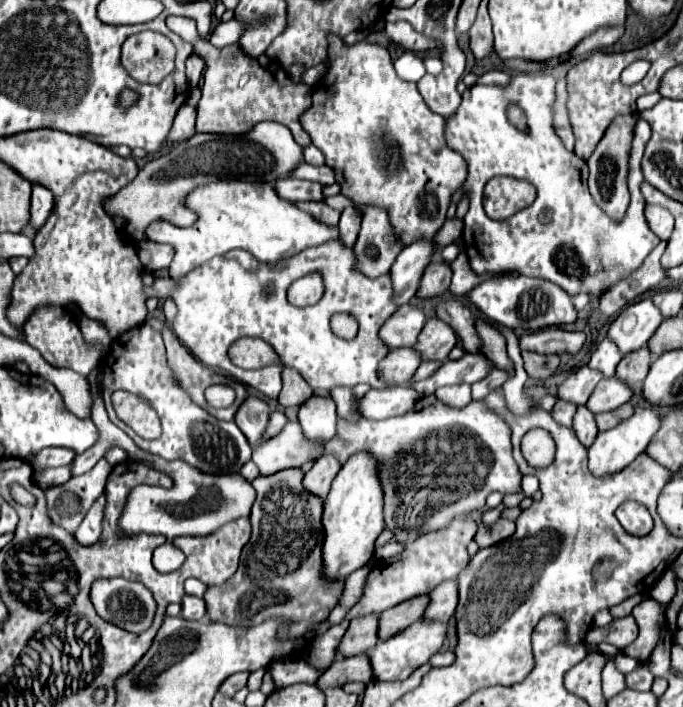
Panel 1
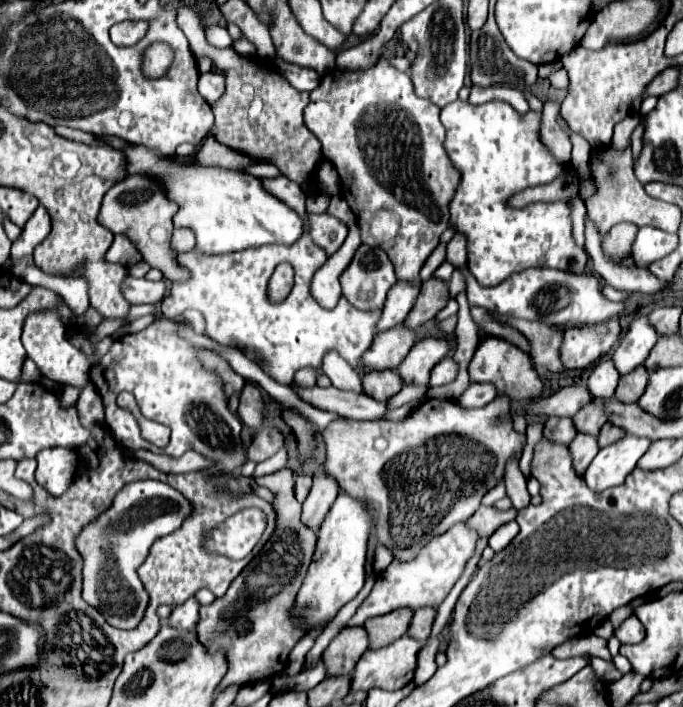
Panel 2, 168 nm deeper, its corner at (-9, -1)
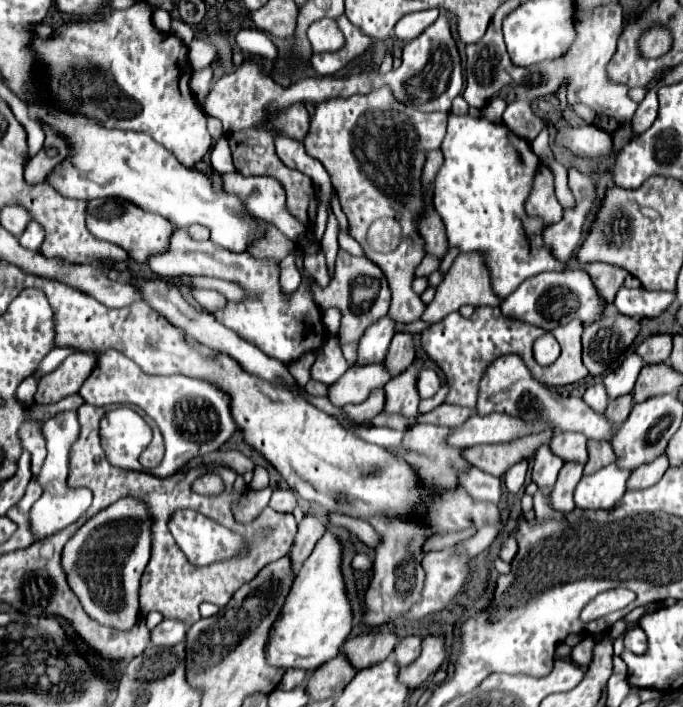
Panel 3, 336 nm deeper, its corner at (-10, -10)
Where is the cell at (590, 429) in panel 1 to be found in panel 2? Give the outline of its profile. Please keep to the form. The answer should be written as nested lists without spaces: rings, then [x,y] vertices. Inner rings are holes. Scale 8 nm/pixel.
[[[578,433],[574,437],[574,441],[570,443],[570,453],[574,457],[574,467],[580,475],[586,471],[586,467],[592,463],[592,459],[596,457],[598,451],[600,451],[600,447],[598,447],[598,437],[596,435]]]

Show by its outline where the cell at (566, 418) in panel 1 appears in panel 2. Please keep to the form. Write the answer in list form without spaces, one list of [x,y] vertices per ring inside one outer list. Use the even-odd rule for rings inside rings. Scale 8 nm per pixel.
[[[548,417],[544,425],[544,435],[552,441],[568,445],[576,435],[574,421],[570,417]]]

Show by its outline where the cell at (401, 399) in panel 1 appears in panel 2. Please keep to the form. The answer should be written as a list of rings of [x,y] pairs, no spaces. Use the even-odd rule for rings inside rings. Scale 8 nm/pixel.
[[[312,387],[312,389],[296,389],[298,395],[308,401],[310,405],[324,409],[324,411],[334,411],[342,417],[350,419],[382,419],[388,415],[388,401],[378,401],[366,393],[354,393],[354,391],[340,391],[334,387],[322,389],[322,387]]]

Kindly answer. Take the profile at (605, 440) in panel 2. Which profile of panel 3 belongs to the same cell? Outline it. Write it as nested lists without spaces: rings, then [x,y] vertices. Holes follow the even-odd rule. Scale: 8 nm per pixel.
[[[589,440],[587,452],[589,452],[589,460],[585,464],[583,474],[595,474],[597,470],[615,462],[615,452],[611,450],[611,444],[605,440]]]

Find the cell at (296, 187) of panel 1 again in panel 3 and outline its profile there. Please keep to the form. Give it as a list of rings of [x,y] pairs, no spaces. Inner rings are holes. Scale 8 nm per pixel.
[[[239,172],[221,174],[227,194],[235,194],[253,216],[273,222],[287,238],[297,240],[305,226],[285,210],[285,188],[271,176],[243,176]]]

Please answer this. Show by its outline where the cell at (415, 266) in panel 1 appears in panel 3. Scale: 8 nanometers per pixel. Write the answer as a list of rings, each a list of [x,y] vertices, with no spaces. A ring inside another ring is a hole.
[[[387,316],[387,318],[381,318],[379,322],[375,322],[375,326],[369,326],[365,330],[365,334],[361,336],[359,346],[357,346],[355,366],[377,364],[377,362],[385,360],[387,348],[391,344],[393,334],[395,334],[393,326],[395,326],[395,322]]]

